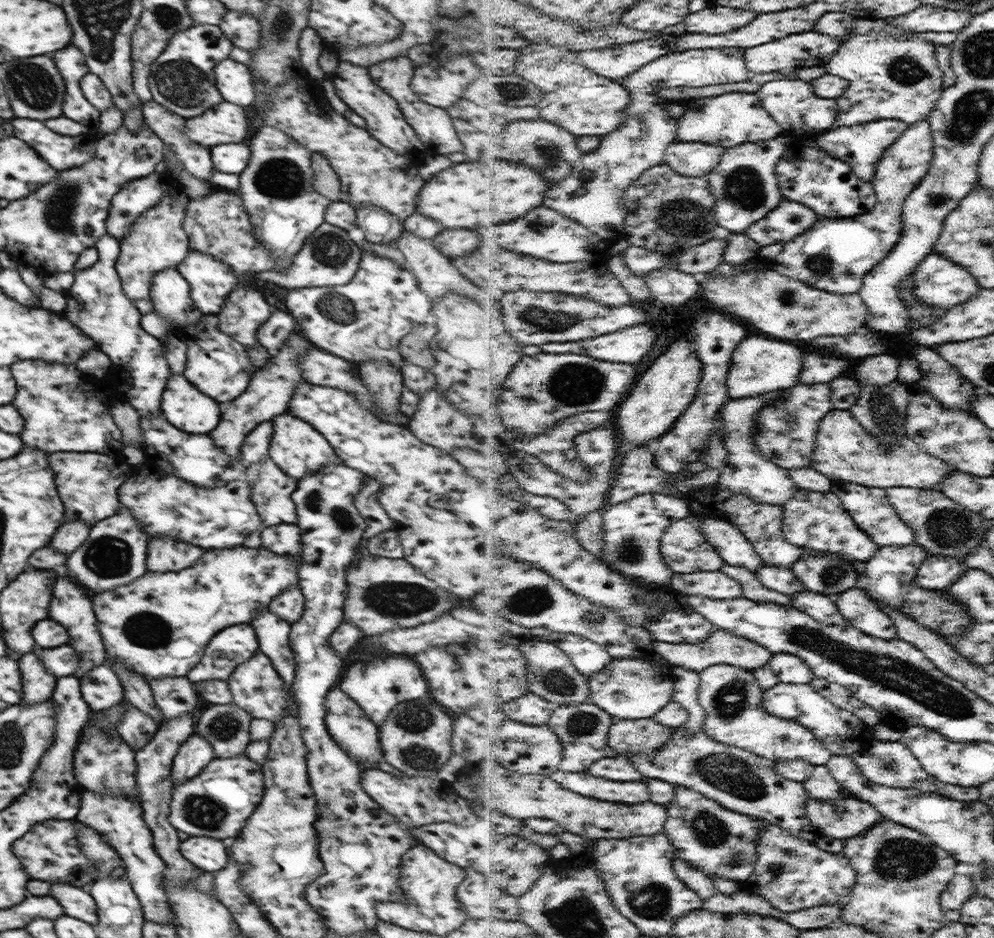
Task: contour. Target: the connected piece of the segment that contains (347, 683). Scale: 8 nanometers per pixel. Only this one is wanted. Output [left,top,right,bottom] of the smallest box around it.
[338,656,429,727]

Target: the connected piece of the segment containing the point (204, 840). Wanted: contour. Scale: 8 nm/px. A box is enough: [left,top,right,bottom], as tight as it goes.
[178,836,228,872]

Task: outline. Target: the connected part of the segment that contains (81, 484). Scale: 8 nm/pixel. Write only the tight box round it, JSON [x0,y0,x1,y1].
[48,452,130,524]

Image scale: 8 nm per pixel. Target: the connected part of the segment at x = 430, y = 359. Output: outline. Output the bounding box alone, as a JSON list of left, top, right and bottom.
[399,323,437,370]

